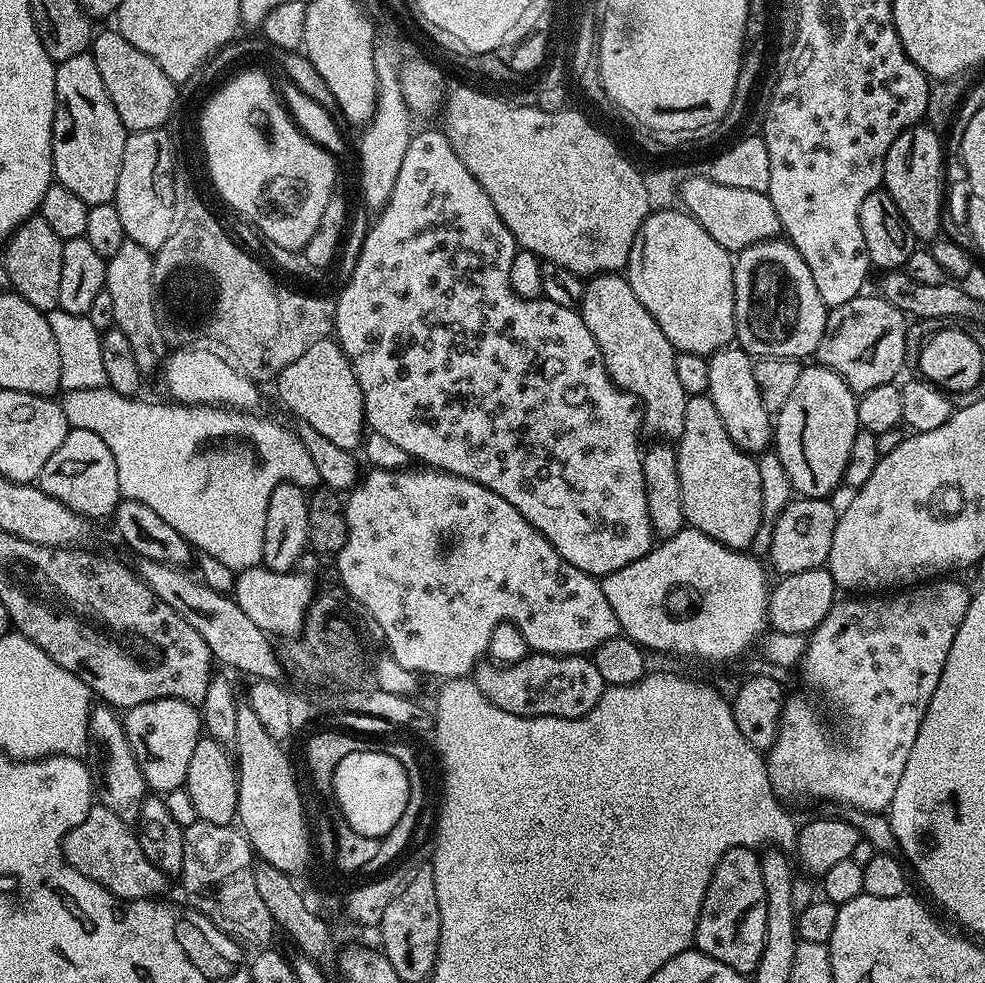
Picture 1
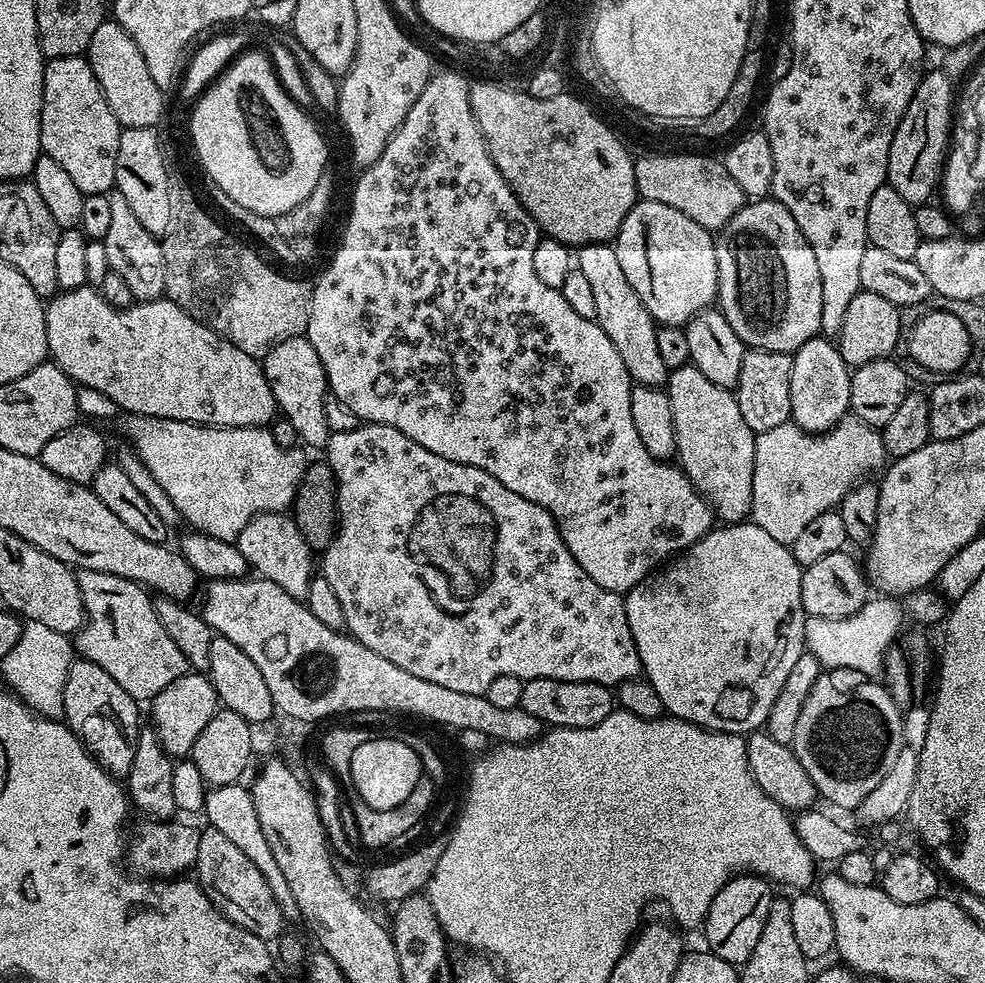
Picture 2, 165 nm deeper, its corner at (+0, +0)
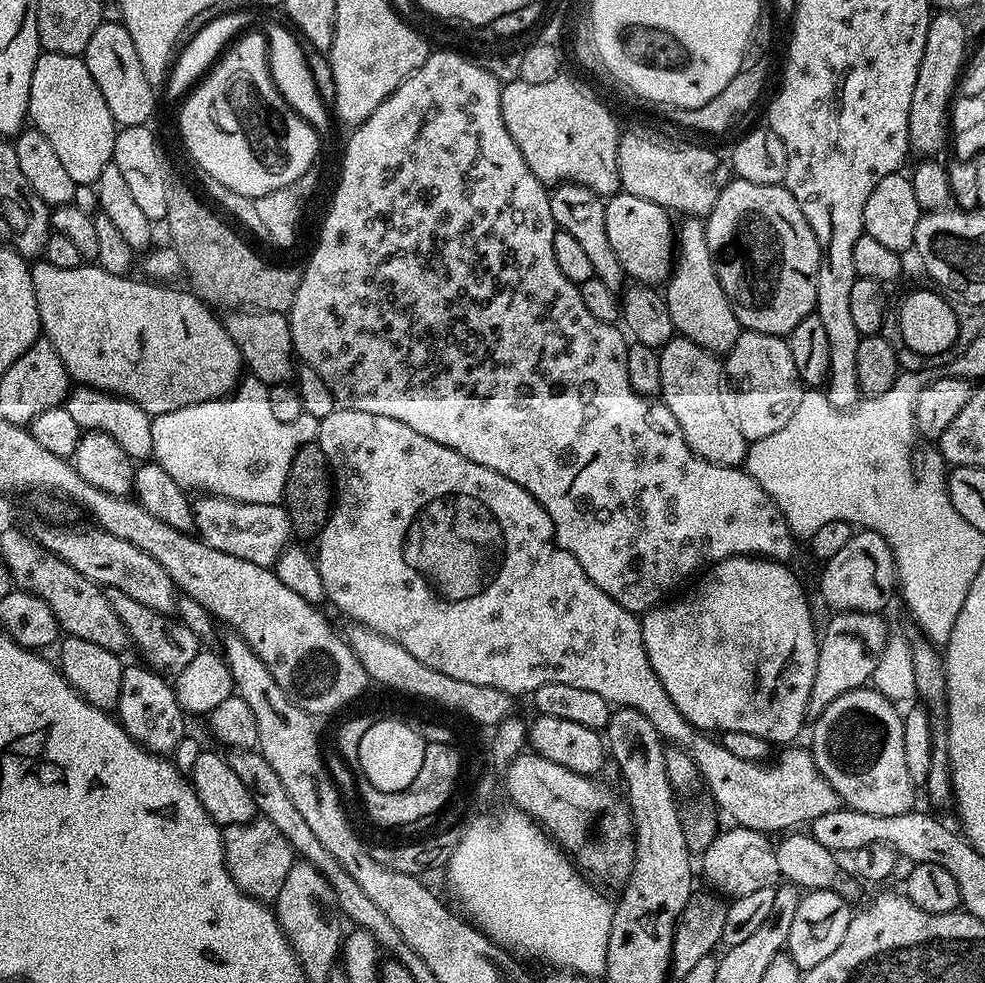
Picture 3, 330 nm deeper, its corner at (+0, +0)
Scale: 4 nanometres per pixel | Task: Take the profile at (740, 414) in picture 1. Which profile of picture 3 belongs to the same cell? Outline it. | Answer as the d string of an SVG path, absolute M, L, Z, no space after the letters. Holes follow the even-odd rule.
M688 218L683 222L685 224L678 228L678 251L674 256L672 275L668 277L662 295L679 335L717 354L727 354L742 329L718 282L710 246L706 242L704 220Z

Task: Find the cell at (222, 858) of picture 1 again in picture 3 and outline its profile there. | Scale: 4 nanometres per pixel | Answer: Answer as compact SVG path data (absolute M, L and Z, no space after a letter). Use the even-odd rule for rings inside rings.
M257 818L248 824L225 824L222 835L224 861L237 886L256 900L276 901L278 890L282 890L286 874L290 874L290 866L294 863L292 847L282 830L278 830L278 826L274 826L269 820Z

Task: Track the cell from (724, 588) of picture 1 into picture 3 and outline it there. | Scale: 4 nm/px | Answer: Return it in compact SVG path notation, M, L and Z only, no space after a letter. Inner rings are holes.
M727 556L707 569L708 577L704 584L693 590L692 596L685 600L676 600L673 604L661 603L655 608L648 609L639 617L642 630L642 642L646 646L646 658L650 658L650 666L654 666L654 674L666 686L666 694L674 701L674 706L695 728L709 734L723 734L730 731L742 731L745 734L757 735L758 738L767 740L772 746L788 746L800 731L806 728L808 703L810 702L810 686L814 686L814 670L818 670L818 624L812 621L812 608L804 597L804 588L800 580L788 569L787 563L778 560L765 560L755 556Z

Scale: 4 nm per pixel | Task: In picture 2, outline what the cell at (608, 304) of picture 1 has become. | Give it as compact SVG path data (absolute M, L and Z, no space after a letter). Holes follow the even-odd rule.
M611 243L582 244L575 249L574 264L582 270L594 293L596 309L595 322L606 330L606 338L614 342L614 350L618 350L622 362L626 362L626 370L637 385L648 385L660 388L667 381L670 369L662 362L658 354L657 323L652 315L642 306L642 298L634 294L634 286L626 279L626 274L618 262L618 254Z

